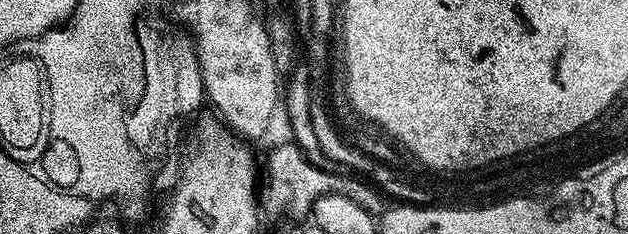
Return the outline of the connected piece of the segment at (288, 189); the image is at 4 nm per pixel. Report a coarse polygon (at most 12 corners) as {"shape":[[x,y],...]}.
{"shape":[[294,142],[266,156],[258,202],[266,216],[311,215],[343,195],[381,217],[388,204],[365,179],[313,164]]}

